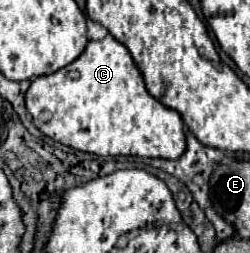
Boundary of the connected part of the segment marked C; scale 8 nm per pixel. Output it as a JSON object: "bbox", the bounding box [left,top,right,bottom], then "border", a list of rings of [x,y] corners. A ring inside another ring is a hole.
{"bbox":[26,34,186,160],"border":[[[110,34],[98,42],[90,40],[86,50],[62,70],[48,76],[34,78],[26,92],[26,110],[30,112],[34,126],[44,136],[80,152],[90,152],[98,156],[110,154],[110,156],[178,160],[186,150],[184,124],[182,124],[182,134],[180,134],[180,114],[176,110],[162,106],[156,98],[148,94],[142,74],[136,68],[130,52]]]}

